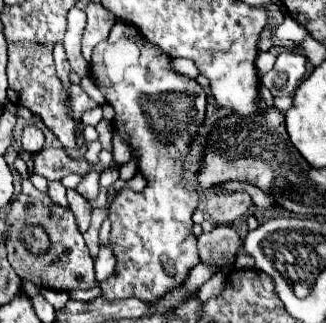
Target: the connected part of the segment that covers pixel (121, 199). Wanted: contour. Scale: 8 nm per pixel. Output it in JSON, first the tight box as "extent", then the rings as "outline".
{"extent":[90,19,206,303],"outline":[[[118,19],[110,31],[110,37],[92,51],[90,61],[90,79],[100,87],[106,101],[114,107],[114,131],[130,145],[138,155],[138,169],[148,179],[146,189],[134,192],[128,188],[118,191],[114,203],[110,205],[108,219],[112,221],[110,231],[110,249],[116,257],[114,273],[100,283],[102,297],[108,301],[120,301],[126,297],[136,297],[146,303],[154,303],[162,299],[174,287],[180,287],[188,277],[190,269],[200,263],[196,237],[192,233],[192,213],[198,207],[198,193],[184,185],[184,193],[170,193],[170,161],[182,161],[184,153],[190,149],[190,139],[196,135],[198,127],[204,121],[206,113],[206,93],[204,89],[190,77],[180,75],[172,69],[170,57],[160,51],[160,47],[152,45],[142,33],[124,19]]]}

